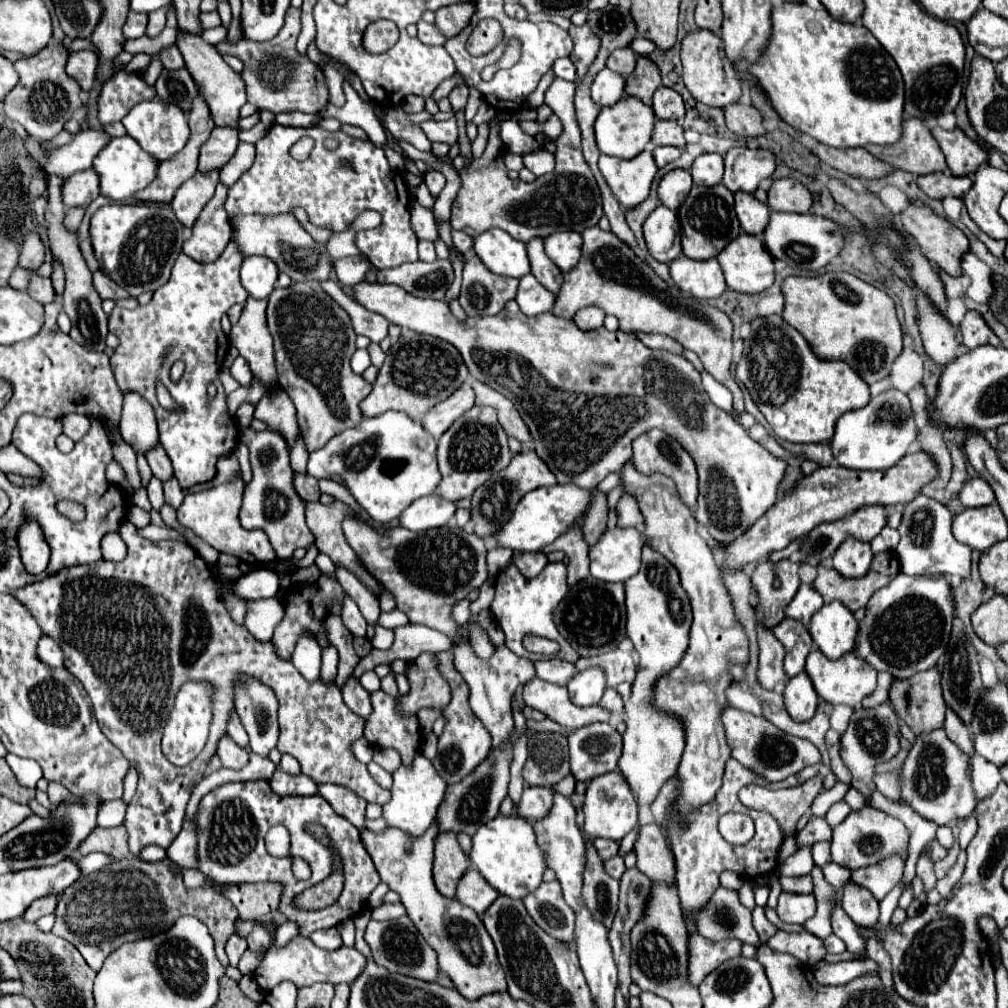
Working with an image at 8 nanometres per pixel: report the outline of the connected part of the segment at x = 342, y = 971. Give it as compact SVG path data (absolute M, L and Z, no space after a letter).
M296 936L292 938L286 946L276 946L274 942L268 946L264 960L260 962L260 968L254 974L256 984L260 986L260 990L272 990L276 984L280 984L282 980L290 980L296 984L296 988L302 986L310 986L316 982L354 982L356 976L364 970L366 958L356 950L356 948L348 948L348 946L340 946L338 950L320 950L310 938L304 936Z

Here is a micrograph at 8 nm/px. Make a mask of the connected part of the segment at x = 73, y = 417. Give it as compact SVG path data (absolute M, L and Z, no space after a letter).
M75 413L61 419L62 431L74 442L82 439L90 428L90 421L86 416Z

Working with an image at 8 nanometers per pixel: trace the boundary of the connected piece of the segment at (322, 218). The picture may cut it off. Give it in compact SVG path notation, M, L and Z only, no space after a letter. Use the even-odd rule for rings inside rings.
M274 124L270 126L268 134L256 142L256 160L252 168L246 170L240 180L228 190L224 208L230 220L242 214L292 214L294 208L304 208L308 220L314 226L330 228L334 232L348 230L356 216L364 210L376 210L382 216L382 224L372 230L356 232L356 246L378 270L382 270L418 260L418 238L410 228L408 202L410 196L404 180L392 172L382 148L376 147L370 140L359 140L344 132L332 134L320 126L290 128ZM302 136L310 136L314 140L314 148L310 152L310 158L298 162L290 156L290 148ZM326 138L336 138L340 146L334 152L326 150ZM344 160L350 162L350 166L342 166Z

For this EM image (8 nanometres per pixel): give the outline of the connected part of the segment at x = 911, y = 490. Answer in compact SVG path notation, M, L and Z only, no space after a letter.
M912 452L900 458L892 468L884 472L864 472L864 470L848 470L842 466L816 468L810 476L804 476L800 484L796 484L796 492L792 496L778 498L778 502L738 540L730 546L720 546L724 552L724 566L728 570L744 568L746 564L758 564L770 552L786 548L792 540L808 534L812 528L840 520L854 510L868 504L894 506L900 502L910 502L918 496L920 488L928 484L936 476L936 464L926 452Z

